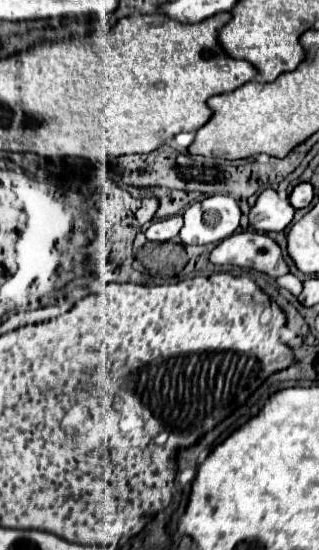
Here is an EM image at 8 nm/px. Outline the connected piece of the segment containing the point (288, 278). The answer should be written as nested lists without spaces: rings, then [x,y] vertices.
[[[287,273],[287,275],[283,275],[283,277],[277,277],[277,285],[281,287],[281,289],[287,289],[291,295],[299,295],[301,293],[301,289],[303,289],[303,283],[295,277],[295,275],[291,275],[291,273]]]

